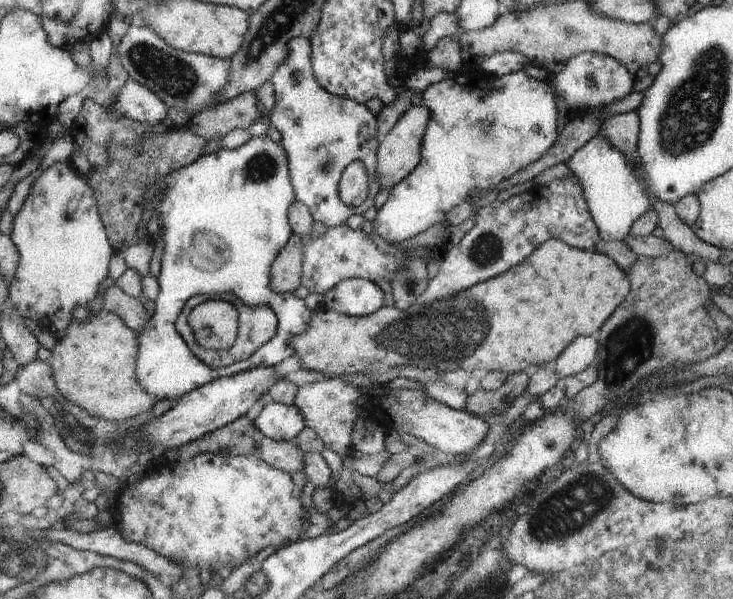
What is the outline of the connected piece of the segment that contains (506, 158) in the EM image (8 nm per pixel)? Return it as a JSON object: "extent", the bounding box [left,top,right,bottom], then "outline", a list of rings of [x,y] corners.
{"extent":[372,71,556,246],"outline":[[[524,71],[498,77],[496,82],[491,81],[489,87],[484,89],[465,76],[442,80],[429,86],[419,101],[424,108],[430,110],[431,116],[422,138],[420,162],[413,172],[391,188],[386,202],[379,208],[372,222],[373,234],[399,246],[402,241],[436,224],[448,225],[448,221],[444,220],[446,212],[469,201],[471,191],[496,188],[528,164],[538,162],[556,139],[554,93],[549,79],[538,81],[528,77]]]}

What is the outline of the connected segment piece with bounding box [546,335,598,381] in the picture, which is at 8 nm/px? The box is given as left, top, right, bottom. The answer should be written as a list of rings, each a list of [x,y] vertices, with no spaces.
[[[596,335],[592,336],[592,338],[582,336],[582,338],[576,338],[572,344],[566,346],[564,352],[562,352],[555,361],[546,365],[553,366],[556,376],[558,376],[561,381],[568,376],[572,376],[572,374],[578,374],[583,370],[586,370],[588,366],[596,363],[596,356],[598,356],[598,339],[596,338]]]

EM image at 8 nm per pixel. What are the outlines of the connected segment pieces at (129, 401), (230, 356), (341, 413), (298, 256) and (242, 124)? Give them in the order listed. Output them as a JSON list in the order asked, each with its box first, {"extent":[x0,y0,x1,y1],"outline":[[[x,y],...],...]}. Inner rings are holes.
[{"extent":[48,310,159,422],"outline":[[[103,310],[98,314],[88,311],[81,315],[84,321],[77,322],[75,317],[74,322],[68,324],[48,359],[58,392],[92,418],[112,422],[148,414],[159,400],[138,382],[134,368],[138,354],[137,334],[114,313]]]},{"extent":[176,293,277,369],"outline":[[[232,293],[218,294],[218,296],[208,296],[208,295],[194,295],[189,298],[184,305],[184,308],[180,311],[178,318],[176,320],[176,330],[180,333],[180,336],[186,341],[188,348],[202,361],[207,364],[210,368],[221,369],[230,366],[231,364],[241,362],[250,358],[263,344],[266,344],[277,331],[277,318],[276,314],[270,312],[268,306],[256,306],[256,308],[250,308],[247,304],[244,304],[237,296]],[[220,298],[220,300],[228,301],[234,308],[236,308],[238,317],[238,330],[236,342],[230,350],[206,350],[202,348],[198,342],[196,342],[196,337],[192,332],[190,326],[188,326],[188,314],[200,303],[206,302],[210,299]]]},{"extent":[293,377,376,460],"outline":[[[332,377],[297,387],[295,394],[293,405],[300,410],[306,426],[312,428],[320,436],[325,448],[338,453],[342,460],[352,450],[354,422],[358,418],[369,418],[370,414],[376,416],[376,412],[370,412],[368,396],[364,396],[358,389],[358,387],[348,384],[342,377]]]},{"extent":[270,233,302,293],"outline":[[[292,233],[286,246],[273,260],[270,288],[278,293],[293,293],[302,286],[302,260],[302,240],[297,234]]]},{"extent":[186,91,260,140],"outline":[[[255,91],[244,92],[234,100],[212,105],[190,118],[186,129],[204,140],[222,140],[236,129],[248,129],[260,121]]]}]

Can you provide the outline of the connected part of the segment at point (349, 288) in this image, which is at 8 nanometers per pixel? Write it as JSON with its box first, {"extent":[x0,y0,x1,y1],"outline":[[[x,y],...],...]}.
{"extent":[323,279,384,318],"outline":[[[346,279],[323,294],[326,310],[360,318],[384,307],[384,292],[368,279]]]}

